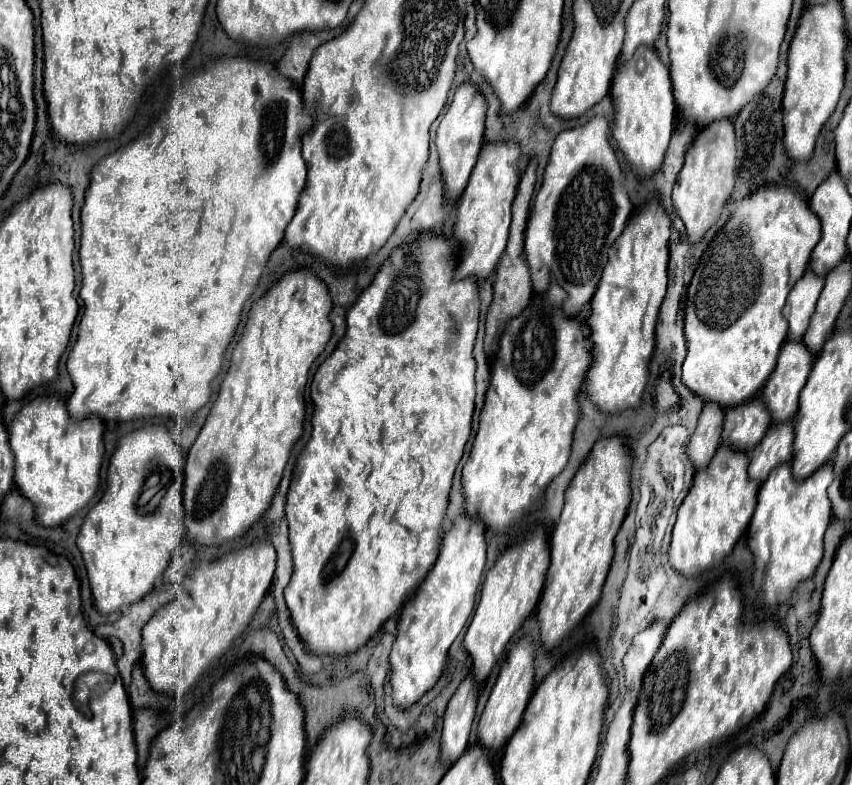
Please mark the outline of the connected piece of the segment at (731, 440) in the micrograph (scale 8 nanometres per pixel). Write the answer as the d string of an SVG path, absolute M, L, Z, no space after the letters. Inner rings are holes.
M753 399L739 407L727 409L723 425L723 443L737 451L751 451L771 425L771 415L763 401Z

